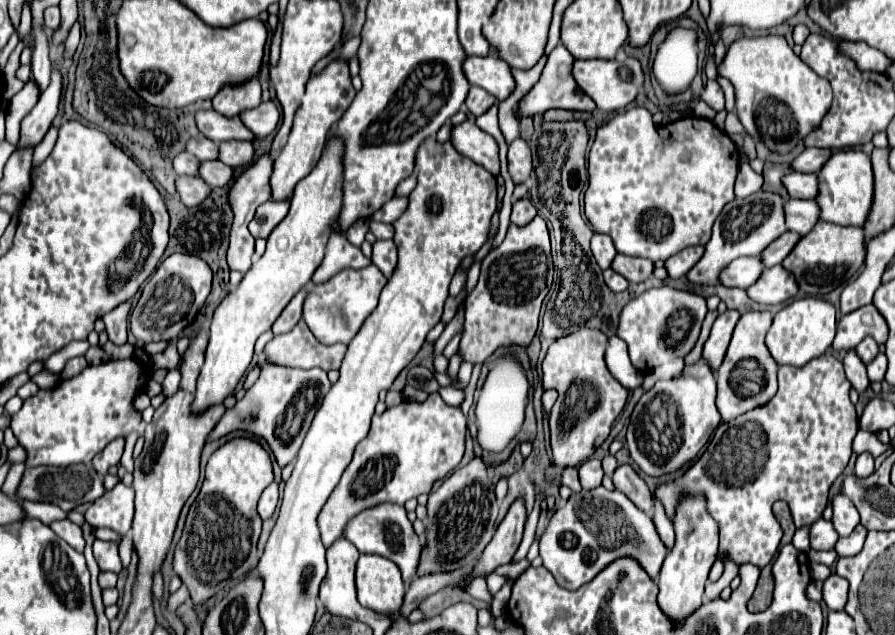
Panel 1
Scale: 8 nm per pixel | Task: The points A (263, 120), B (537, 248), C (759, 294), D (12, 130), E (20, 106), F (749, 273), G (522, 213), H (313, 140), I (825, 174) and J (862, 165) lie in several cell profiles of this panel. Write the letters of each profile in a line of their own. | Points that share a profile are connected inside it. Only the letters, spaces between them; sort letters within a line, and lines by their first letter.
A
B
C
D E
F
G
H
I J

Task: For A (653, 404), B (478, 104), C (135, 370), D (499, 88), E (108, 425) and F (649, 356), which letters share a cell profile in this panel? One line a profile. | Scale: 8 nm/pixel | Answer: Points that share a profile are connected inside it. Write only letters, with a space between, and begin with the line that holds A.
A
B
C E
D
F

